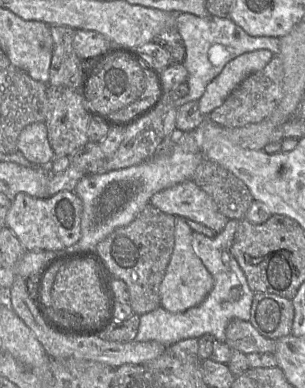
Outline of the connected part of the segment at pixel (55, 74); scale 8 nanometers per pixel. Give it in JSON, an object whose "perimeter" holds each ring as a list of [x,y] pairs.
{"perimeter":[[[50,25],[49,29],[53,39],[53,53],[48,85],[78,89],[81,59],[73,49],[75,29],[60,25]]]}

